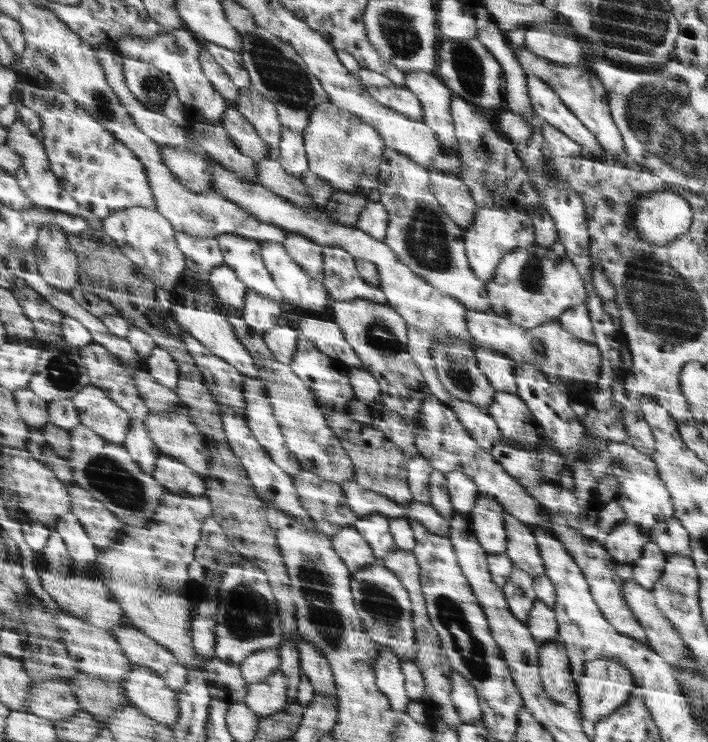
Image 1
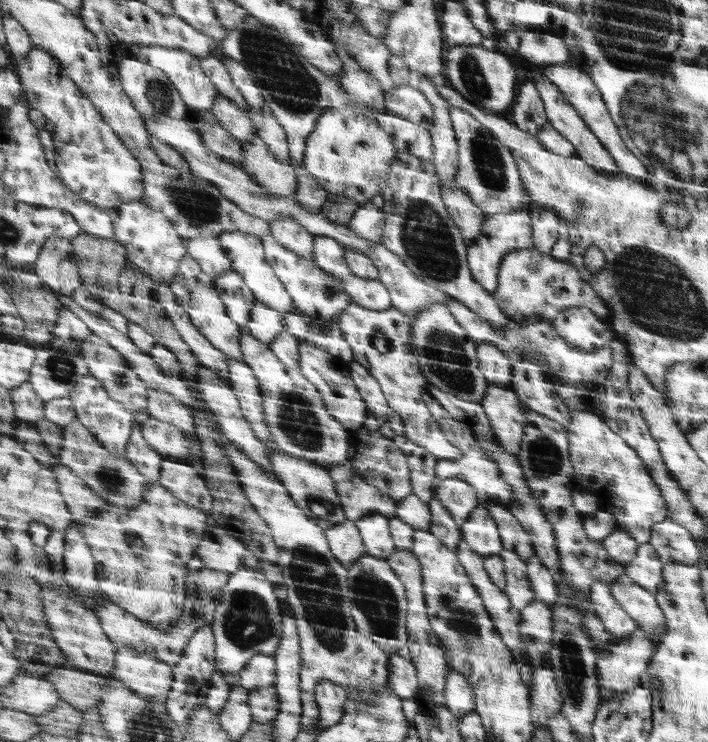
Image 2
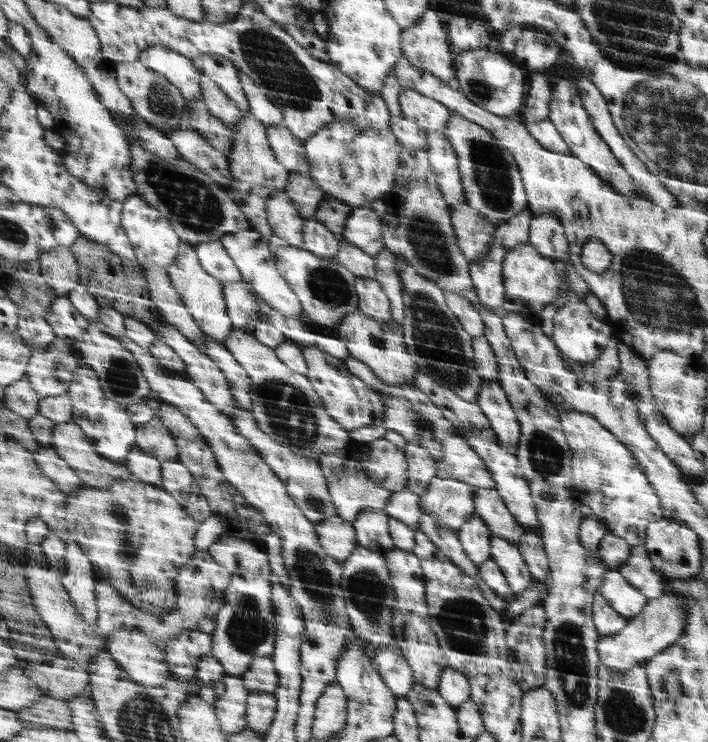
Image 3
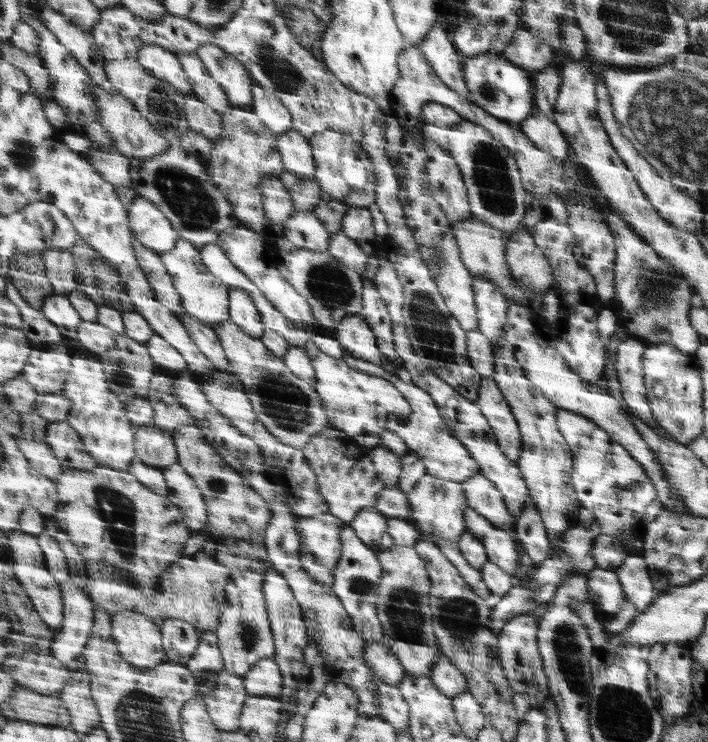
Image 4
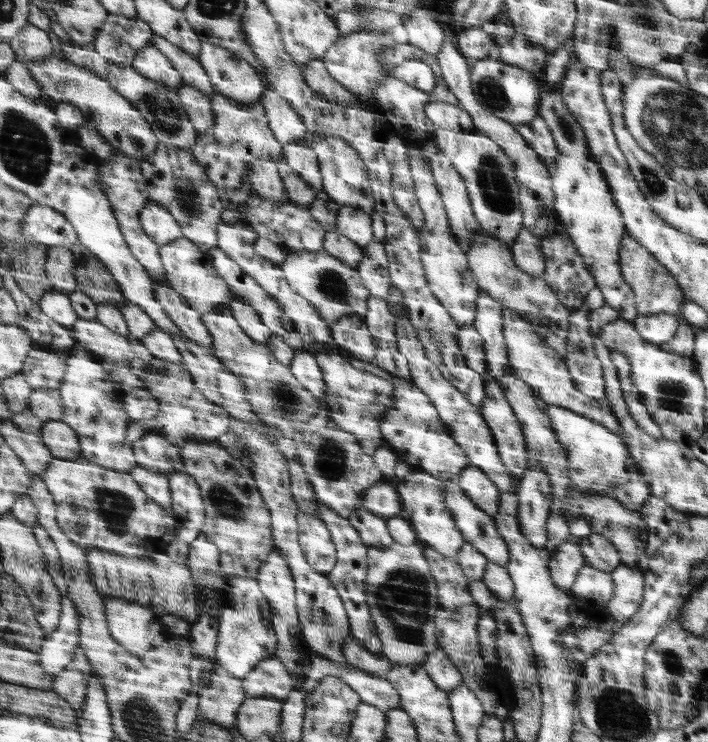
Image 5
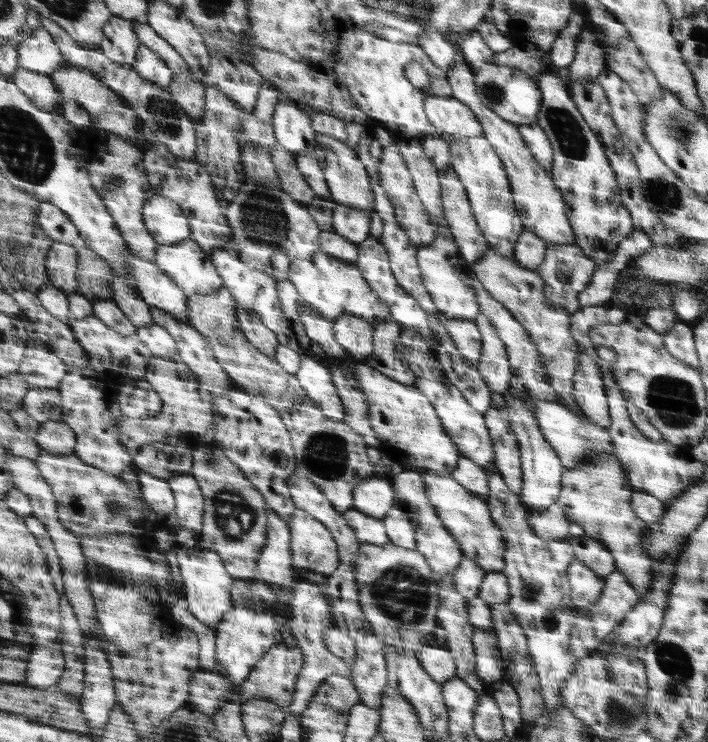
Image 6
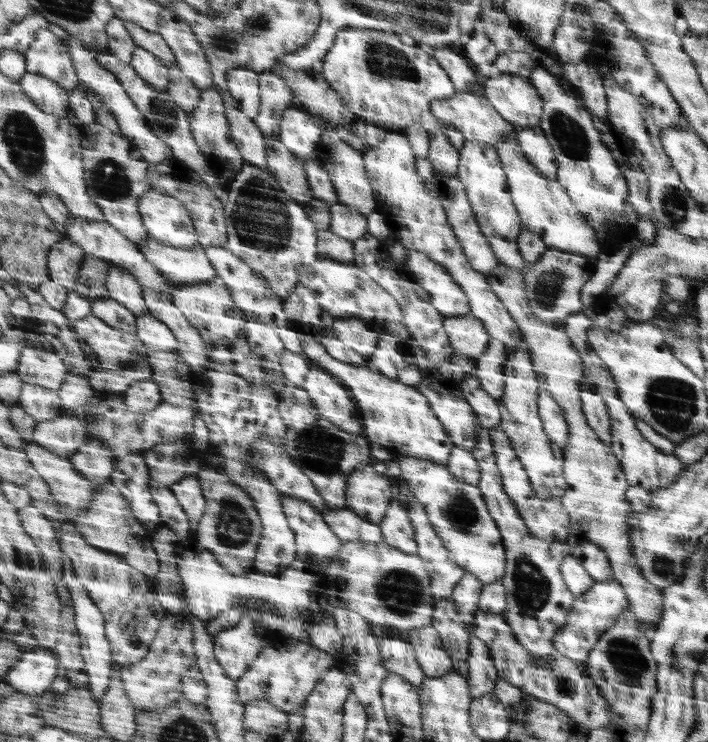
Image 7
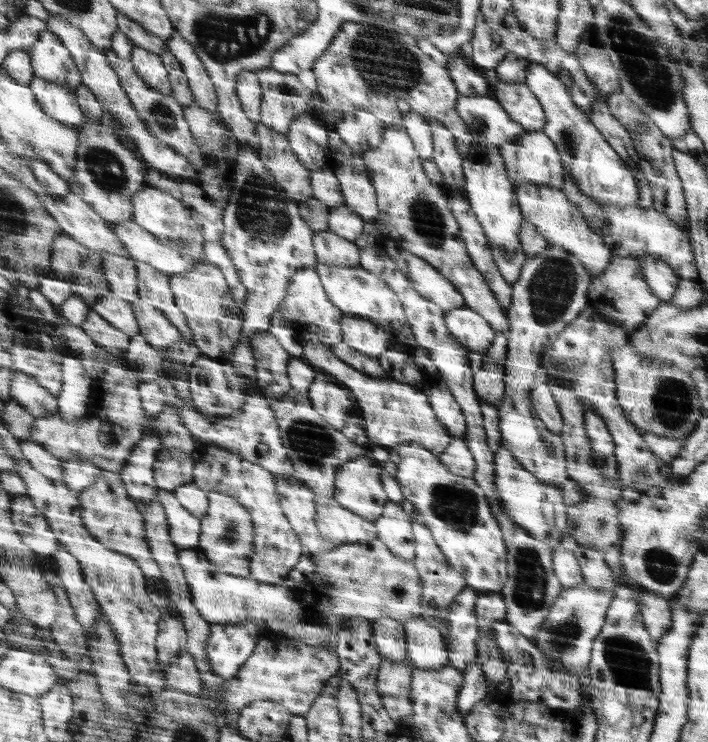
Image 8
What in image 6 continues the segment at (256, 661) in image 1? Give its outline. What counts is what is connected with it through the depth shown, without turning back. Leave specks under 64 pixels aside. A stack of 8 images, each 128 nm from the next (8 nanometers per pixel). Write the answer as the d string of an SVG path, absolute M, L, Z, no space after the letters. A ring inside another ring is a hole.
M282 641L276 644L271 651L256 663L254 670L248 678L237 686L242 704L248 700L266 699L281 707L288 707L294 702L296 684L299 680L300 670L304 667L304 651L298 648L289 648Z

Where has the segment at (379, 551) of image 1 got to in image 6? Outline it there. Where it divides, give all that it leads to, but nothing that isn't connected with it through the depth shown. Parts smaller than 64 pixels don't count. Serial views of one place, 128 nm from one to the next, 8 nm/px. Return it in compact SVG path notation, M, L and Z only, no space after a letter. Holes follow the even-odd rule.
M354 508L344 512L343 516L346 518L348 528L360 543L370 542L370 544L380 545L389 543L381 519L370 518Z

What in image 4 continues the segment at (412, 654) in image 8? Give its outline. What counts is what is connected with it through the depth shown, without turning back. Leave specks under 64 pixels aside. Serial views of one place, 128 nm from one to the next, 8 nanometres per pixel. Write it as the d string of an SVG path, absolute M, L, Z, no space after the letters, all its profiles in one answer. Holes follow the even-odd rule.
M442 655L436 659L430 677L434 681L436 688L439 688L440 692L445 693L452 699L467 690L466 676L446 656Z

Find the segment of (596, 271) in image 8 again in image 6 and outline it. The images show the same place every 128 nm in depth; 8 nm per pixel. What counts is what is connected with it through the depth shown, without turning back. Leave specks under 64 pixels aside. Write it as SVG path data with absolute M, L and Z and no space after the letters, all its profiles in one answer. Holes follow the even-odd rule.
M460 56L454 67L447 71L451 89L454 90L454 97L457 100L476 112L484 129L484 137L495 147L500 161L506 166L508 180L511 182L511 190L514 193L515 206L520 220L523 221L524 231L536 233L536 236L543 237L548 244L574 244L575 232L571 221L568 220L567 204L564 203L564 195L555 184L554 177L549 170L544 169L535 160L520 134L519 127L500 118L482 102L482 98L478 96L477 86L474 86L474 76L466 64L467 62Z

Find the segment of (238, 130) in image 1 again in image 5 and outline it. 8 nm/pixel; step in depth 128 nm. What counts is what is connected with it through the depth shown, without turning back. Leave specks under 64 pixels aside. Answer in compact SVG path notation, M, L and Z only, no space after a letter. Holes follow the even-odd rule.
M161 35L155 36L152 44L172 60L172 63L182 73L183 80L187 85L200 88L211 97L215 96L216 88L202 62L194 59L194 56Z

